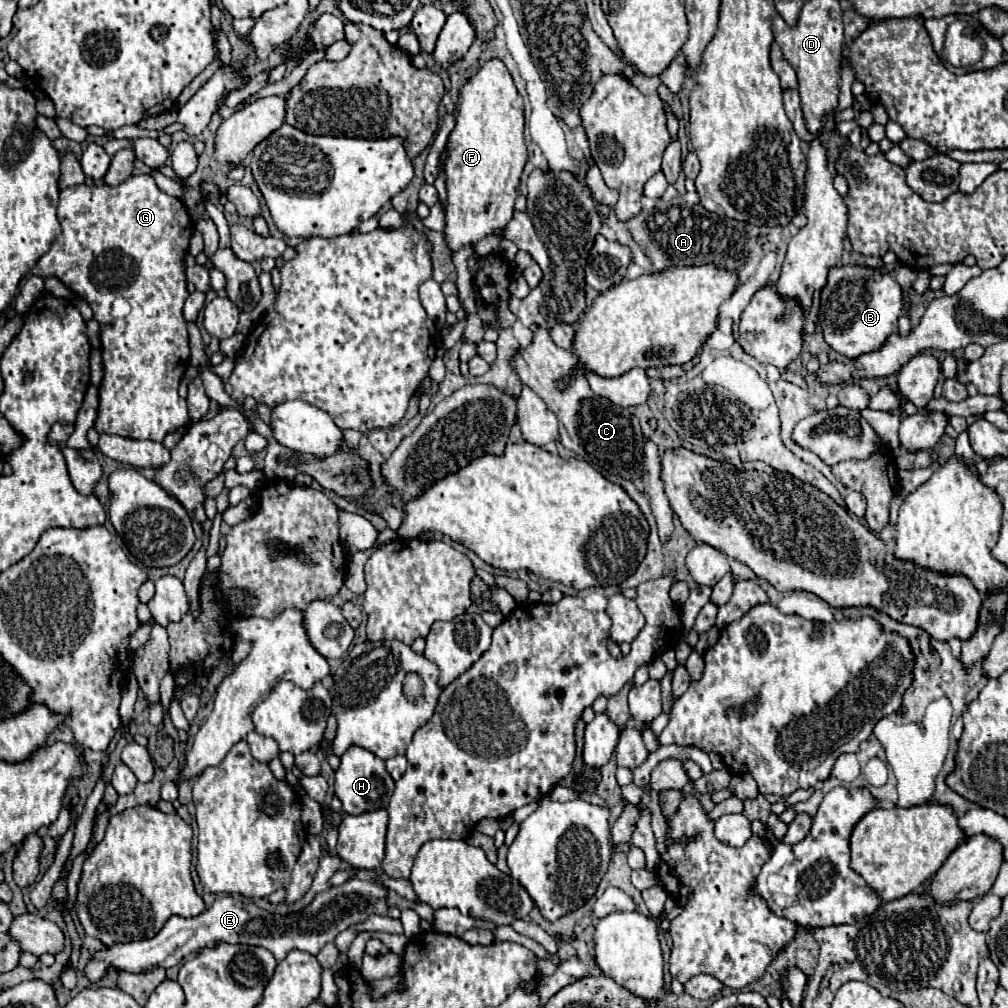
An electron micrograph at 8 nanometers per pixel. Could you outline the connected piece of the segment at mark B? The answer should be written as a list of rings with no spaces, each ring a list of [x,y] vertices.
[[[838,264],[838,266],[830,268],[826,286],[822,288],[818,320],[820,320],[826,344],[832,350],[836,350],[838,354],[842,354],[844,358],[852,360],[862,354],[880,350],[886,344],[888,336],[898,334],[898,320],[902,316],[906,316],[906,312],[908,310],[906,310],[906,302],[902,298],[902,286],[894,280],[892,274],[888,274],[888,272],[882,274],[882,272],[878,272],[878,268],[860,266],[860,264]]]

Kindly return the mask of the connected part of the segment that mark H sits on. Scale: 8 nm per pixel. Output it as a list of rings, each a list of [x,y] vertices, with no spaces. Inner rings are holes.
[[[360,746],[348,748],[340,760],[342,760],[342,764],[336,772],[334,788],[336,788],[336,796],[342,800],[344,812],[346,814],[364,814],[364,812],[374,812],[374,810],[386,808],[390,802],[390,796],[394,792],[394,780],[386,770],[384,760]]]

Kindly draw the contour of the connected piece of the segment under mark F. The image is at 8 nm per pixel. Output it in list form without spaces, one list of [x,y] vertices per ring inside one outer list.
[[[488,60],[462,88],[462,98],[456,108],[456,126],[448,138],[448,158],[444,162],[448,206],[446,206],[446,244],[452,252],[464,246],[474,246],[478,240],[500,232],[514,214],[514,200],[518,196],[520,174],[526,164],[526,142],[524,142],[524,112],[518,106],[518,92],[500,60]]]

